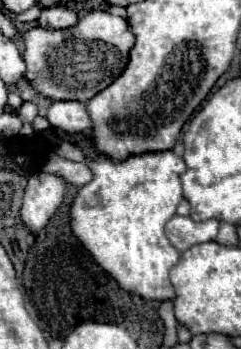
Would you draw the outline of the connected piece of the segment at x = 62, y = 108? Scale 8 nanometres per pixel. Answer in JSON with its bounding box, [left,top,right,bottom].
[47,101,93,133]

